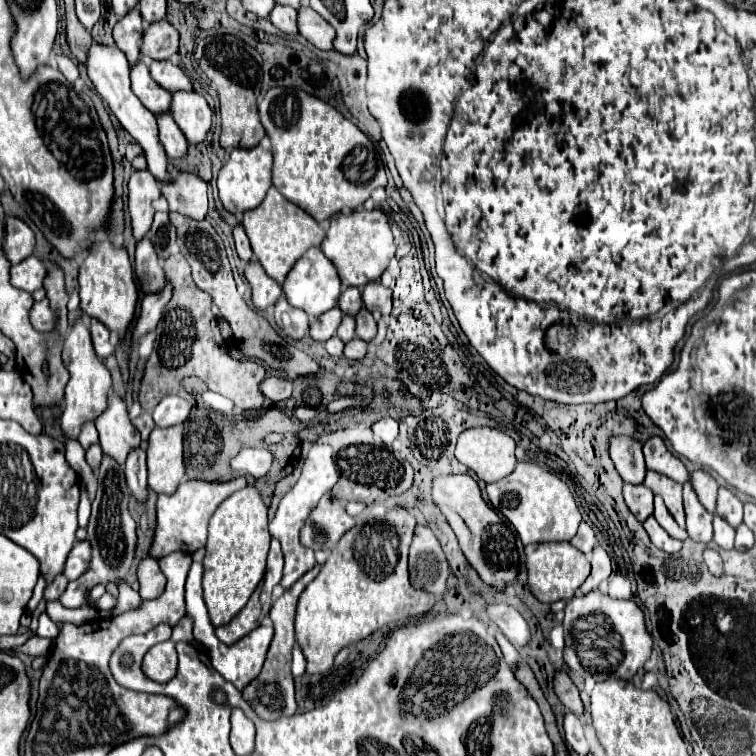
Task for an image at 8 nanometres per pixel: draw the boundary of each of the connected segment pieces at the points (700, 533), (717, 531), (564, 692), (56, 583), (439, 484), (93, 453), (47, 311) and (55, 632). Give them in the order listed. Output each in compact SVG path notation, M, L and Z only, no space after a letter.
M690 479L684 483L684 509L686 509L686 531L690 539L708 543L712 539L712 513L698 501Z
M714 515L714 541L722 549L732 549L734 547L734 527L730 527L720 515Z
M564 671L556 673L556 677L554 677L554 691L556 691L558 699L562 701L562 705L570 713L574 713L578 717L584 715L584 705L582 705L582 699L578 695L578 689L576 689L576 685L570 681L570 677Z
M58 575L46 589L44 589L44 597L46 601L58 601L62 597L62 593L68 587L68 579L64 575Z
M470 475L436 477L434 487L432 487L432 495L434 495L434 503L442 509L450 527L454 529L458 543L460 543L460 549L464 551L470 565L478 571L480 579L498 591L504 591L506 587L518 583L520 555L516 549L514 531L482 499L478 483Z
M92 445L92 447L86 451L86 461L88 461L88 465L92 467L92 471L98 471L100 461L102 461L102 451L100 451L98 445Z
M42 299L42 301L34 303L34 307L30 311L30 321L36 331L52 331L56 327L58 313L50 307L48 299Z
M42 613L42 615L40 615L40 625L38 625L38 629L36 629L36 635L56 641L56 637L60 635L60 627L58 627L56 623L52 623L46 613Z

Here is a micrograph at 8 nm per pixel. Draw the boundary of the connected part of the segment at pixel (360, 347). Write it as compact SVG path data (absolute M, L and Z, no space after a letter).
M354 337L352 341L346 343L344 357L346 357L346 359L364 359L364 355L366 355L366 345L368 345L368 343L364 343L362 339Z

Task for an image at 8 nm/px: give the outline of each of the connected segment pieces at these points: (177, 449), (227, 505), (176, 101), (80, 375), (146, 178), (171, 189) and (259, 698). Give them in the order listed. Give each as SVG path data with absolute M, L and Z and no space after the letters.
M184 423L164 428L155 425L148 439L148 487L156 493L174 493L184 477Z
M254 485L230 495L210 519L210 533L204 557L204 601L216 627L226 625L246 605L252 591L264 577L266 555L270 549L270 533L266 505Z
M178 91L172 95L172 117L190 145L204 143L212 127L212 109L200 93Z
M86 317L76 321L70 327L68 337L64 341L62 359L64 359L66 369L70 371L70 381L68 381L66 395L64 395L64 411L62 411L62 417L60 417L60 427L62 427L64 439L74 439L76 441L82 427L86 423L94 423L108 409L108 395L112 391L110 371L92 351L92 341L90 341L90 335L88 335L88 319Z
M134 171L128 183L128 207L132 217L132 229L134 239L142 239L152 225L154 207L152 203L160 197L160 185L152 177L152 173L146 171Z
M180 171L174 183L162 187L162 195L170 203L170 211L176 211L184 217L202 221L208 213L208 185L194 173Z
M316 565L312 571L308 571L302 579L298 579L284 595L272 605L270 609L270 619L274 623L274 641L270 645L266 663L262 667L262 673L258 679L254 679L246 689L244 689L244 701L252 705L252 709L262 717L262 719L280 719L280 717L290 717L296 711L296 701L294 701L294 679L290 673L292 665L292 647L296 643L296 631L294 631L294 621L296 621L296 603L300 593L306 589L306 585L318 575L320 565Z

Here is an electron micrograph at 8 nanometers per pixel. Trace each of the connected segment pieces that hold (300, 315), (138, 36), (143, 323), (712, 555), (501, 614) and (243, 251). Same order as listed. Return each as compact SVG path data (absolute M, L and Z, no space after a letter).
M284 295L278 299L274 309L276 309L276 323L284 329L288 337L302 339L308 333L308 315L304 315L304 311L300 309L290 307Z
M134 9L124 19L120 19L114 27L114 41L116 47L126 55L130 67L134 67L140 59L140 45L144 37L144 21L140 13Z
M166 279L166 285L162 287L162 291L144 295L142 305L140 305L140 317L134 327L134 337L142 337L158 325L162 311L166 307L166 303L170 301L170 297L172 297L172 283L168 279Z
M706 549L706 551L704 551L704 561L706 561L708 569L710 569L714 575L722 575L722 559L720 559L720 555L718 555L714 549Z
M492 603L488 607L488 615L516 649L522 649L522 647L526 647L530 643L530 627L528 627L528 623L510 605Z
M236 225L234 231L232 231L232 235L234 235L234 243L236 243L238 257L242 261L252 261L254 255L252 255L252 247L250 247L250 241L248 241L248 235L246 235L244 227L242 225Z

